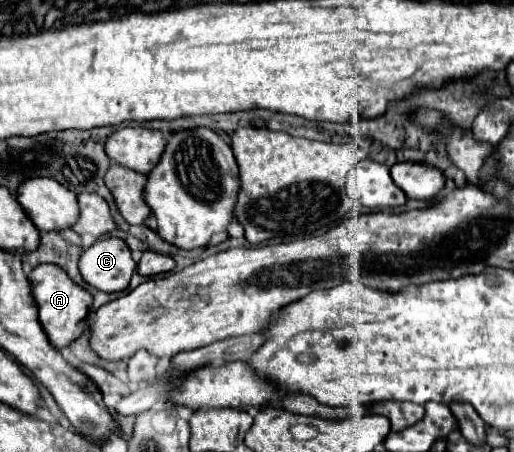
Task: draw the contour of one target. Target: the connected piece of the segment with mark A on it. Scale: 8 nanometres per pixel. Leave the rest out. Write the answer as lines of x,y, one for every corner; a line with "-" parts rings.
43,263
37,265
31,273
29,273
29,281
33,285
33,297
37,301
39,307
39,321
49,337
49,341
57,347
63,349
67,347
73,339
77,339
83,329
85,329
85,317
91,311
91,303
93,297
87,289
79,287
67,273
63,267
55,265
55,263

